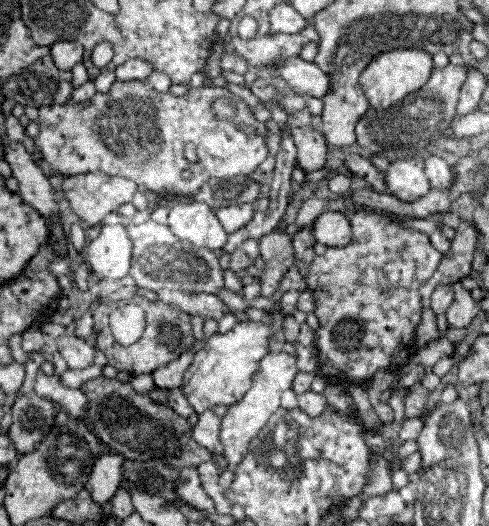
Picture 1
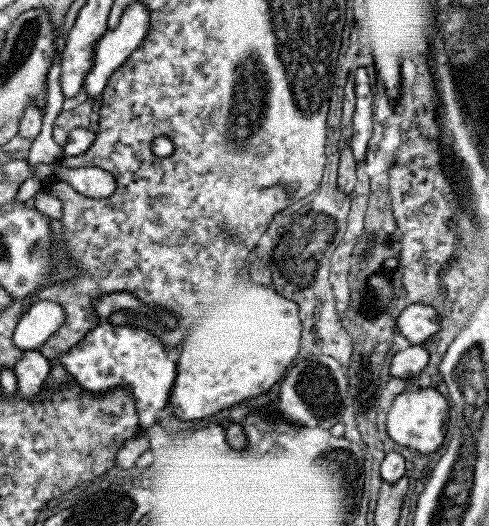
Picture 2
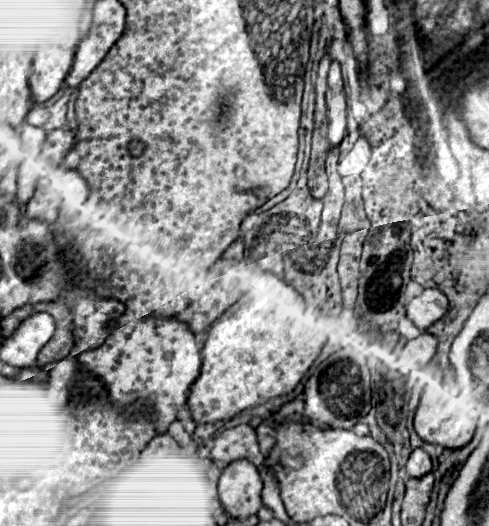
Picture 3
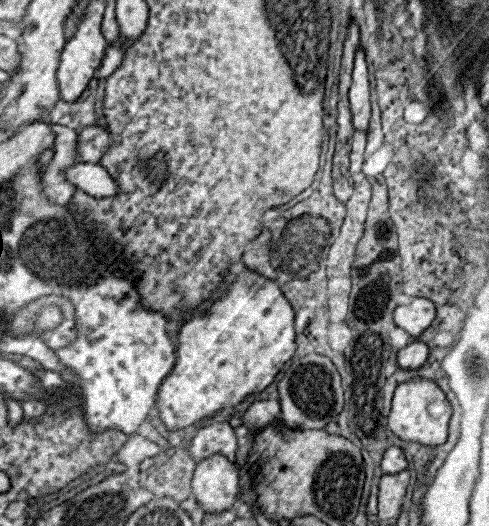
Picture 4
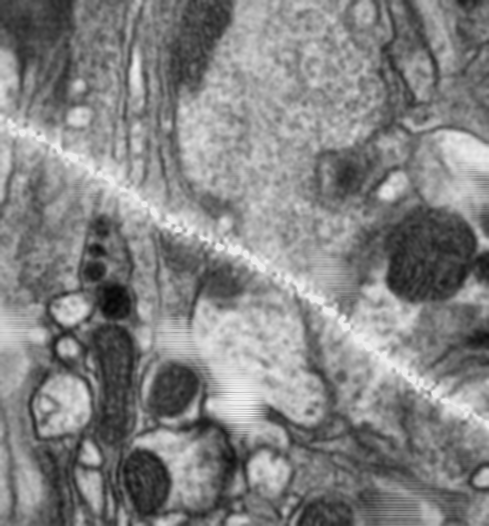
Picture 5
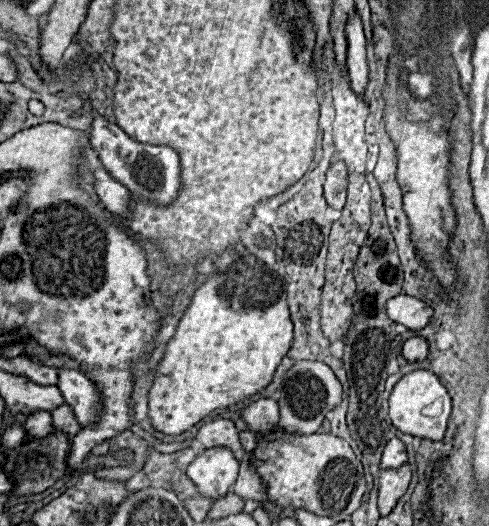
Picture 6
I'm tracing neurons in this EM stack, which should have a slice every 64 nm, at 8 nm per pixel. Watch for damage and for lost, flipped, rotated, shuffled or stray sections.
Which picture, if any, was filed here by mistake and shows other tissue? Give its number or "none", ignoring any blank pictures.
1

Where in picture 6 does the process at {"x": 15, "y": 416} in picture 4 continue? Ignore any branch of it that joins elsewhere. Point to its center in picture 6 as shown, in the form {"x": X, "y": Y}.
{"x": 14, "y": 436}

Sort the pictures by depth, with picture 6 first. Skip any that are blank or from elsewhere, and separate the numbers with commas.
6, 5, 4, 3, 2

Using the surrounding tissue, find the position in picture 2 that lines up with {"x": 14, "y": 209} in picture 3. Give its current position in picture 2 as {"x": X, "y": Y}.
{"x": 24, "y": 198}

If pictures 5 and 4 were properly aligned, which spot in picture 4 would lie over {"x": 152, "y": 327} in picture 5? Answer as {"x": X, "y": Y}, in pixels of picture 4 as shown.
{"x": 330, "y": 331}

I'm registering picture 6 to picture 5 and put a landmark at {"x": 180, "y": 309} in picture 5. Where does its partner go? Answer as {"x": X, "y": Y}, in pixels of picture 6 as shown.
{"x": 302, "y": 313}

